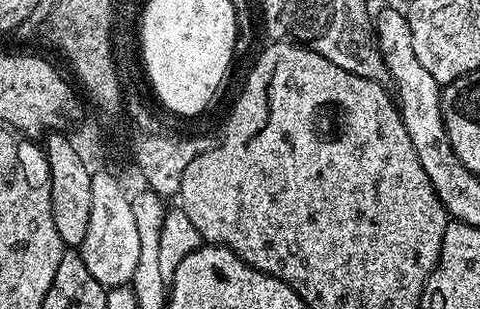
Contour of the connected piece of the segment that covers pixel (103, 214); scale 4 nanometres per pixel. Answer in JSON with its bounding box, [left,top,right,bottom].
[77,170,140,289]

